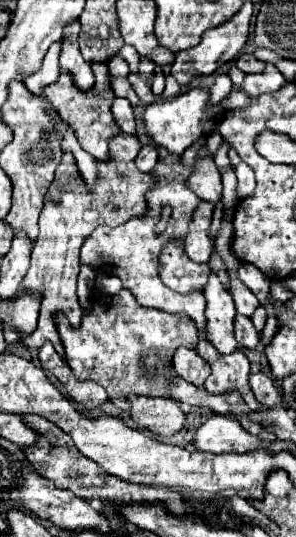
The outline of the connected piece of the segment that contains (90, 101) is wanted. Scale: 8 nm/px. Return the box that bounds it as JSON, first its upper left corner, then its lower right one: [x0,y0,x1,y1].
[44,64,120,160]

